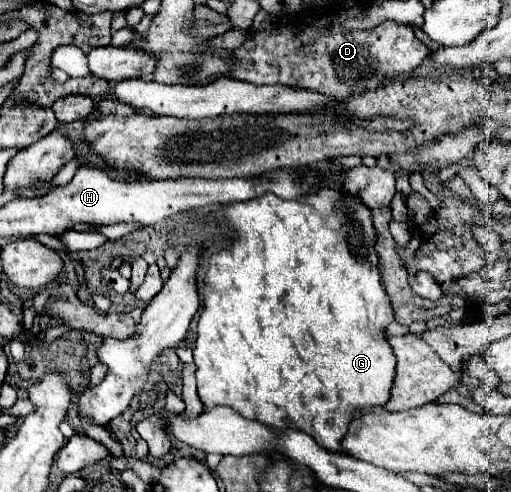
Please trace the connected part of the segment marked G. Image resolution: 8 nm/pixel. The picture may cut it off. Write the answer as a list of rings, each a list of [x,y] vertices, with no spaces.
[[[321,187],[313,195],[303,195],[301,199],[285,201],[277,195],[261,195],[251,201],[223,205],[217,211],[221,223],[237,233],[223,249],[215,251],[209,259],[209,269],[205,275],[205,291],[203,291],[203,313],[199,319],[199,335],[195,341],[193,357],[197,365],[197,391],[205,407],[229,405],[237,413],[247,419],[257,419],[265,425],[273,425],[277,429],[299,429],[309,435],[329,451],[343,451],[341,439],[347,433],[347,423],[355,413],[363,407],[373,409],[381,407],[389,399],[389,391],[395,377],[395,355],[383,337],[383,329],[393,321],[393,309],[389,295],[381,287],[379,277],[379,255],[375,251],[375,227],[371,209],[365,207],[353,195],[345,195],[345,191],[337,191],[337,187]]]

